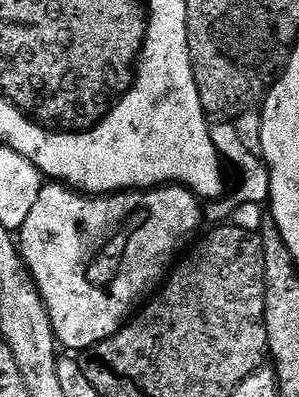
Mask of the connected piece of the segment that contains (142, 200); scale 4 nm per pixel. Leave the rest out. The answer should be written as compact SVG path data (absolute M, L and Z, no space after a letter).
M62 183L43 184L40 195L36 195L36 204L32 206L28 219L24 219L24 227L20 230L20 252L26 260L27 267L30 268L30 274L34 280L35 287L38 289L38 294L46 305L46 310L52 323L55 342L61 348L63 345L66 351L81 351L92 347L96 343L100 343L104 339L108 339L113 333L118 332L126 324L131 314L135 312L139 302L167 276L168 270L175 264L176 258L179 256L178 248L197 231L198 220L201 222L203 217L204 213L200 208L199 198L195 197L189 189L173 183L165 187L155 187L145 191L123 191L109 195L87 195L81 191L75 191Z

